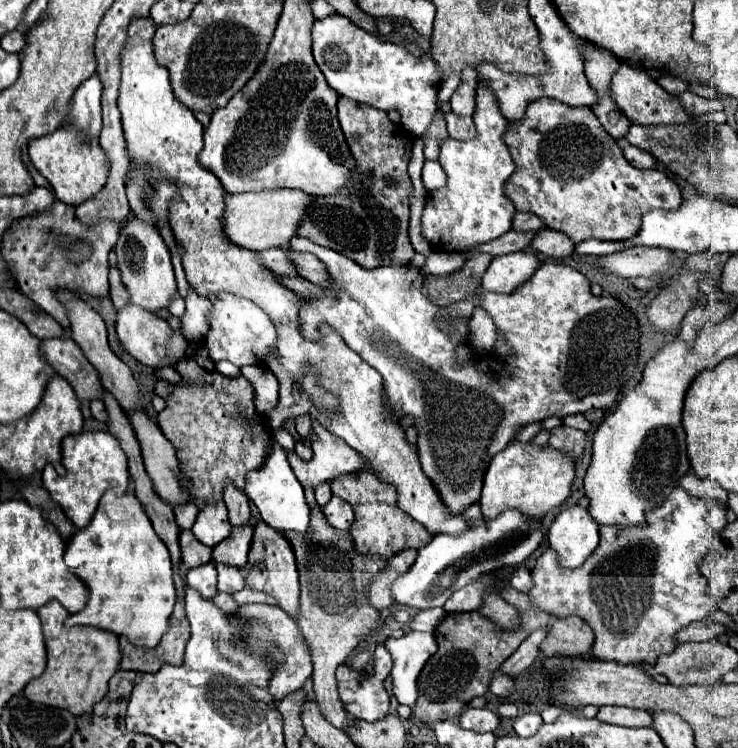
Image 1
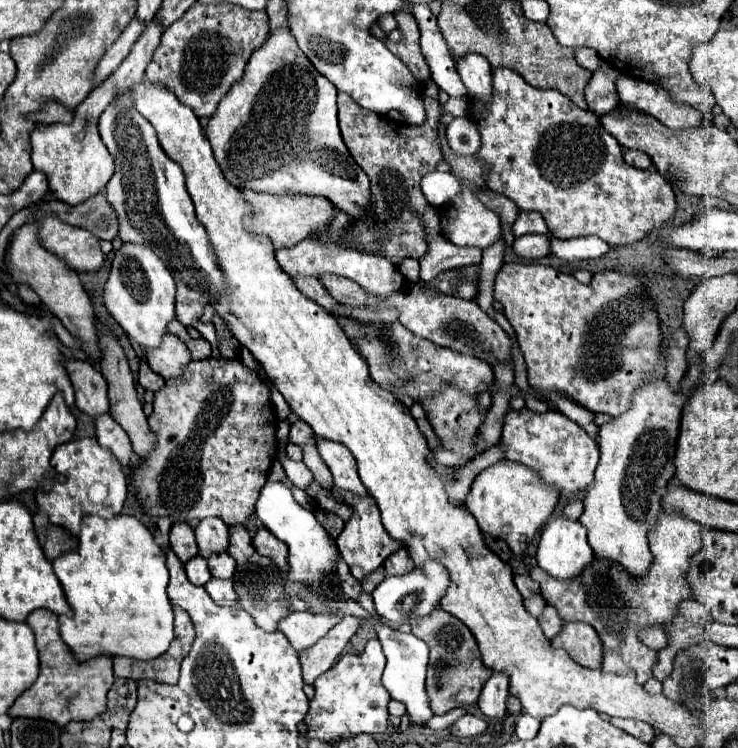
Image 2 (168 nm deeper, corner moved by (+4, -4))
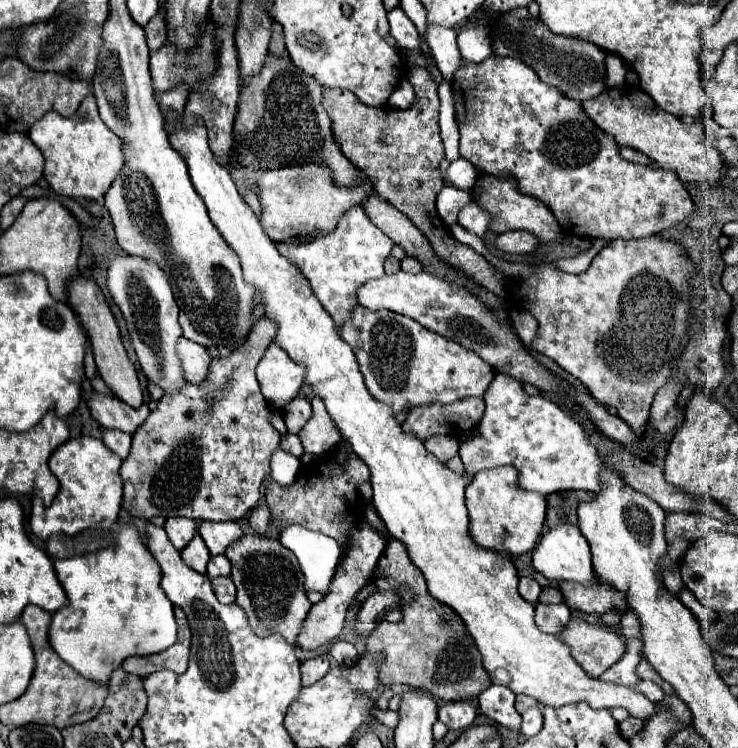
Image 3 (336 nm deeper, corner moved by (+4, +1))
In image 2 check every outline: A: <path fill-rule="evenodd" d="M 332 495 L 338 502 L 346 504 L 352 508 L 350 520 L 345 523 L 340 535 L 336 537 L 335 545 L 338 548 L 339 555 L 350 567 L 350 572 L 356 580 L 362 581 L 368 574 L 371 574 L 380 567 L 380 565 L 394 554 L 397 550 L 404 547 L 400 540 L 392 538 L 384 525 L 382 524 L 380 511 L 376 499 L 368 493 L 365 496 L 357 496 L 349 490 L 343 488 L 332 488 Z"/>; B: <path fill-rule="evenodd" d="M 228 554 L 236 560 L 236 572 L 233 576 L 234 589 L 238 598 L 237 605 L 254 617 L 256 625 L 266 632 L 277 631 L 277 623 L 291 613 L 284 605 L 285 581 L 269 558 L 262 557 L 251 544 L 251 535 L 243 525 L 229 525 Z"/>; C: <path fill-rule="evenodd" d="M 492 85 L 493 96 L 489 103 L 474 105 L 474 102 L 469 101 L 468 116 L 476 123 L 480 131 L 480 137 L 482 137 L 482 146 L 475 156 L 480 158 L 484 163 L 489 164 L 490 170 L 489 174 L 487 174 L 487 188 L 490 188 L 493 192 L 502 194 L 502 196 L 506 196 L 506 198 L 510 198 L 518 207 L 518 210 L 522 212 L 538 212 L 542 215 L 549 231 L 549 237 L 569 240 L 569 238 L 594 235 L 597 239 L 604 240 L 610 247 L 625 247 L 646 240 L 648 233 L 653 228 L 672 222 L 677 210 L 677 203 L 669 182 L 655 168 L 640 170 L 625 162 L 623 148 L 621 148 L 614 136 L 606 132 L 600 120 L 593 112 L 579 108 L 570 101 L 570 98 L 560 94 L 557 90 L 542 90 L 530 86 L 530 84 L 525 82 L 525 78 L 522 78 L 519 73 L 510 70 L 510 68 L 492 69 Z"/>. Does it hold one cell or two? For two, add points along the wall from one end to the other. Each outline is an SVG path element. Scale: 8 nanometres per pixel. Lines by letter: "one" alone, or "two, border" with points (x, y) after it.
A: one
B: one
C: one

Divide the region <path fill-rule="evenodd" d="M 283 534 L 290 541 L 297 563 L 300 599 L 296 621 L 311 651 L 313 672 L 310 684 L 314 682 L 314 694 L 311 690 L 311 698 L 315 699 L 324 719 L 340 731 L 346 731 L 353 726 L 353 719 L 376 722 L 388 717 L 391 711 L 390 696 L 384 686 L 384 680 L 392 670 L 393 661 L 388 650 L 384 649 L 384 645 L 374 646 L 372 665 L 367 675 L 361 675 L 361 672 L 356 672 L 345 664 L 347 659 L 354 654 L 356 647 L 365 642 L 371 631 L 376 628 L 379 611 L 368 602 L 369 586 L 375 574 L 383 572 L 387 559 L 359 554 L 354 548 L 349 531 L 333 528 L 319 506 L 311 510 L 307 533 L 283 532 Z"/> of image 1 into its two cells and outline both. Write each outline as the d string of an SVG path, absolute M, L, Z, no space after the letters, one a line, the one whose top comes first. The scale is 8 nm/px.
M319 506L311 510L307 533L283 532L283 534L290 541L297 563L300 599L296 621L311 651L313 672L310 684L314 682L314 694L311 690L311 698L315 699L318 709L326 721L340 731L346 731L353 726L354 722L340 701L335 673L336 669L345 664L347 659L354 654L356 647L365 642L371 631L376 628L379 611L368 602L369 586L371 586L371 580L374 579L375 574L383 572L387 559L359 554L354 548L349 531L333 528Z
M378 644L374 646L372 665L367 675L361 675L361 672L356 672L348 664L342 664L336 669L335 677L340 701L351 719L376 722L388 717L391 711L390 696L384 686L384 680L390 674L392 665L392 656L384 649L383 644Z

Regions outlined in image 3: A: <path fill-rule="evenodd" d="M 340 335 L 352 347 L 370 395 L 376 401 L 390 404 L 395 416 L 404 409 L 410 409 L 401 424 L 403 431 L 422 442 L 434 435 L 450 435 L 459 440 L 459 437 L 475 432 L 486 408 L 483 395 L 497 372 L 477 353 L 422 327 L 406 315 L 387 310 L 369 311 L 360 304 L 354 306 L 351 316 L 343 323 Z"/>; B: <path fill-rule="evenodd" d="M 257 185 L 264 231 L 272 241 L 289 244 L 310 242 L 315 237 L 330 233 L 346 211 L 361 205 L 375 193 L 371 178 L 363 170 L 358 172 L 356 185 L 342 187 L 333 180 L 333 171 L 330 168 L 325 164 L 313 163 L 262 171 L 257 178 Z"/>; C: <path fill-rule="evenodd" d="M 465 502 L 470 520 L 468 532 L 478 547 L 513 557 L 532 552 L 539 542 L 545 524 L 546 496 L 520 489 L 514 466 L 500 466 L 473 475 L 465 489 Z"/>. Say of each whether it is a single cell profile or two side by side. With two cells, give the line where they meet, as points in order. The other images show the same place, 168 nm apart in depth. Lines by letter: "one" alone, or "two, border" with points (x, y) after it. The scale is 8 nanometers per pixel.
A: two, border (482, 397), (470, 395), (449, 403), (432, 402), (430, 404), (420, 404), (410, 409)
B: one
C: one

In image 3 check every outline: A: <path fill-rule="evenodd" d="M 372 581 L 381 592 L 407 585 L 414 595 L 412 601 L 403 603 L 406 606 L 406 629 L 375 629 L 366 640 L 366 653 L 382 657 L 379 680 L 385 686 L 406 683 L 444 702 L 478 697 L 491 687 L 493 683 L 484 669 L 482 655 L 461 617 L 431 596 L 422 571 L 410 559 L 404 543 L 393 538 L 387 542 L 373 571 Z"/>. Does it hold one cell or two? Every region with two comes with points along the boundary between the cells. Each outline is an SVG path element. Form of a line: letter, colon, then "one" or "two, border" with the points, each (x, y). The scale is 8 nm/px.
A: one

